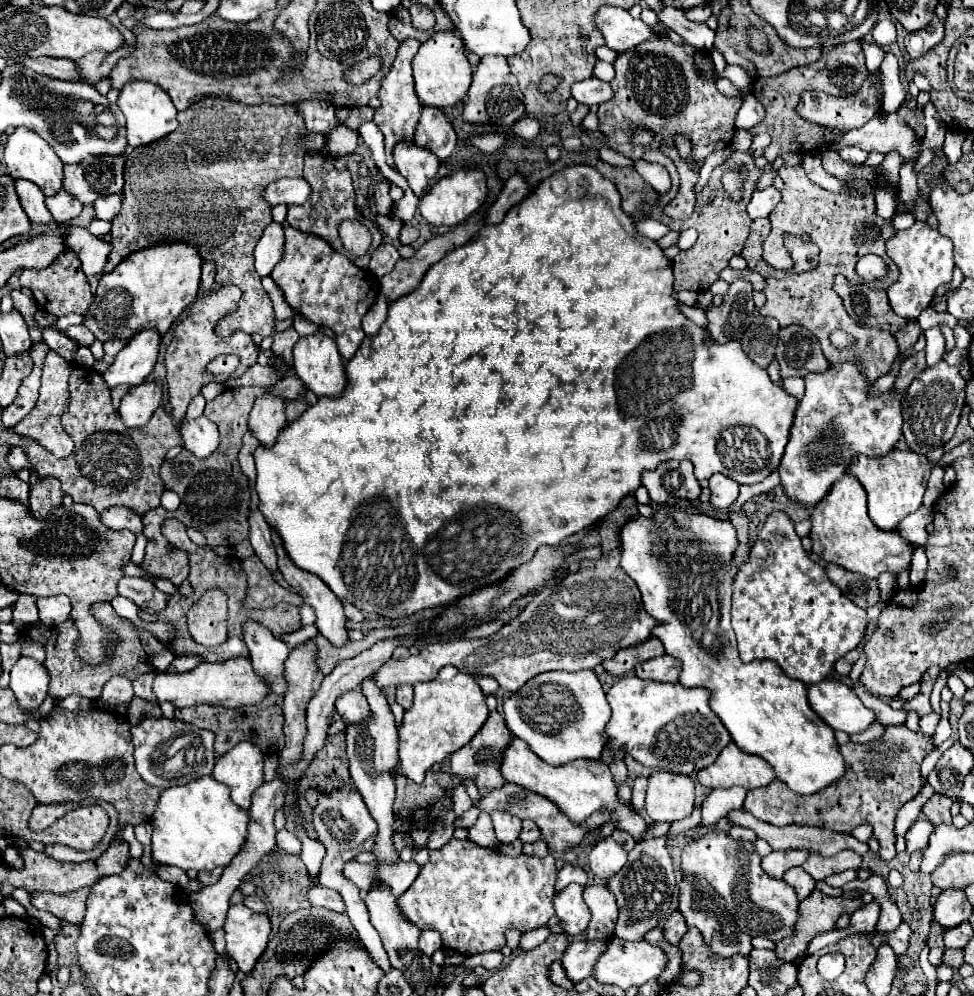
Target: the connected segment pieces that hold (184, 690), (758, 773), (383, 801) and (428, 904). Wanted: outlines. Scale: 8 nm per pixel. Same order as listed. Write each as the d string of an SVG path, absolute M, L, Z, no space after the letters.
M230 658L222 662L200 662L190 672L158 672L152 684L158 702L170 702L176 708L196 706L196 704L212 704L212 706L244 706L258 704L266 694L268 686L252 672L252 664L248 658Z
M730 742L714 764L698 772L698 782L708 788L732 788L740 786L744 790L768 786L776 780L774 770L760 760L760 756L752 756L740 752L734 742Z
M366 676L360 682L362 694L368 700L370 706L370 716L358 724L349 725L346 728L346 744L348 744L348 760L350 760L350 776L354 780L356 790L362 794L372 818L378 822L378 834L376 834L376 858L384 860L384 862L392 862L398 858L398 854L394 852L392 846L392 832L394 832L394 810L392 810L392 802L394 802L394 774L392 770L396 768L396 760L398 760L398 740L396 740L396 724L394 724L394 716L390 712L386 694L376 686L376 680L372 676Z
M452 838L438 850L430 850L428 864L422 866L420 876L414 880L412 888L408 888L402 896L398 896L398 910L404 920L412 922L420 930L436 930L442 936L442 946L448 950L456 950L460 954L480 954L488 950L500 950L506 944L504 932L508 928L518 928L522 932L544 926L552 916L552 896L556 882L556 864L548 854L544 858L520 854L516 858L506 856L498 850L488 850L472 840Z

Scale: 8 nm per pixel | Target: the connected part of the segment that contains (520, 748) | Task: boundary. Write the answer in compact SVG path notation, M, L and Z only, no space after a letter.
M514 738L510 742L510 748L506 748L506 752L504 752L502 776L506 778L506 782L518 784L518 786L522 786L526 790L532 790L532 792L548 798L574 824L582 824L590 814L594 814L598 810L606 810L610 814L610 822L616 826L616 830L628 832L636 842L644 840L646 832L652 830L652 824L648 824L632 808L632 804L622 804L618 800L618 786L614 782L614 776L612 776L608 764L602 762L602 760L598 760L598 762L576 760L576 762L566 764L566 766L550 766L544 760L540 760L528 748L528 744L524 744L524 740Z

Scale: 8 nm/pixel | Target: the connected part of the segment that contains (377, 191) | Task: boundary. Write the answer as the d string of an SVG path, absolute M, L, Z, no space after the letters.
M380 180L374 184L374 202L376 202L376 210L380 214L390 214L392 212L392 198L388 194L388 182Z

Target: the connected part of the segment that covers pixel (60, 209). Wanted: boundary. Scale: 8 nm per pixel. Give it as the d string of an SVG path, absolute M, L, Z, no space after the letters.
M60 190L56 196L46 198L46 206L52 212L56 224L68 224L82 212L82 204L72 200L72 196L68 196L64 190Z

